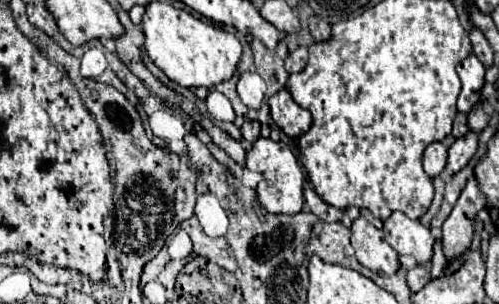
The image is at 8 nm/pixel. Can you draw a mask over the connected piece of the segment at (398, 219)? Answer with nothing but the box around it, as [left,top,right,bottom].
[382,213,434,265]

